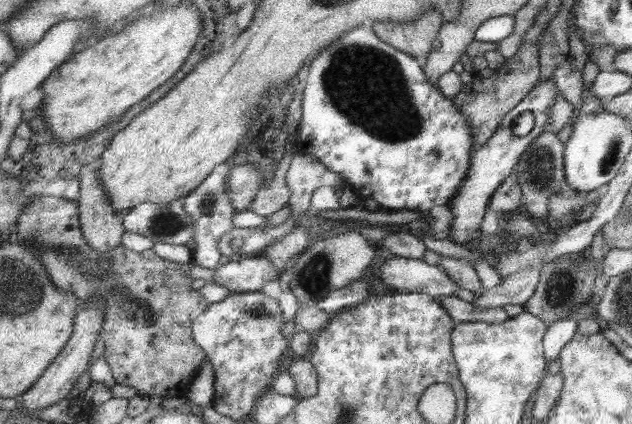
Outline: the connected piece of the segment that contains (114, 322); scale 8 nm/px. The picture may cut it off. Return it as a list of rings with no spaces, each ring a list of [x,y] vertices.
[[[32,195],[32,200],[18,216],[16,236],[28,251],[36,251],[42,257],[38,262],[44,270],[50,271],[50,281],[56,281],[63,293],[72,294],[78,305],[83,305],[90,297],[103,299],[105,321],[98,340],[104,342],[104,358],[115,383],[134,387],[137,395],[145,397],[157,395],[162,399],[186,393],[198,367],[207,361],[204,350],[193,341],[191,329],[194,321],[208,308],[208,299],[202,298],[199,291],[190,287],[192,279],[186,275],[192,266],[190,260],[187,263],[171,262],[156,256],[151,249],[134,252],[122,245],[114,247],[110,255],[98,255],[86,243],[81,232],[77,202],[62,196]]]

